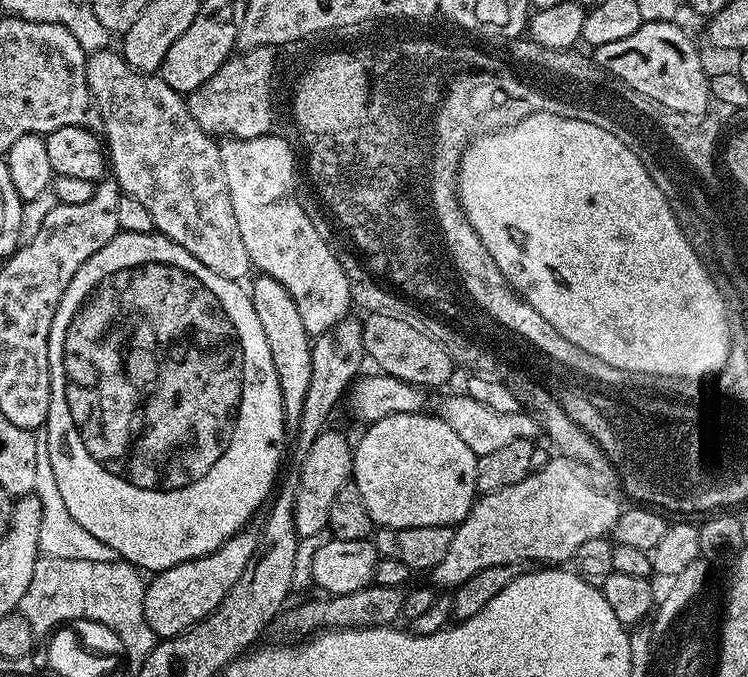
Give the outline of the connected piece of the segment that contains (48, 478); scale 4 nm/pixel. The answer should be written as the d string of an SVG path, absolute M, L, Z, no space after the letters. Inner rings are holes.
M47 427L35 429L33 436L37 455L34 494L42 502L42 523L39 535L41 553L50 557L81 559L90 562L110 562L119 559L117 552L112 547L99 541L71 517L70 510L67 509L62 493L59 491L58 481L55 479L54 468L51 465Z

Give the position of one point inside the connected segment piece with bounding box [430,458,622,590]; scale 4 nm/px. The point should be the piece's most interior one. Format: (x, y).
(545, 517)

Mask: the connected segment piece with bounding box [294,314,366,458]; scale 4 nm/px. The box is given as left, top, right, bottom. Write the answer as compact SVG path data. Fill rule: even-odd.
M349 314L338 321L333 328L326 330L326 334L312 340L310 390L306 392L306 406L302 406L300 425L294 430L297 457L303 458L314 445L315 440L329 427L328 418L332 414L332 407L339 400L345 399L346 393L361 375L360 367L366 364L363 329L361 317Z

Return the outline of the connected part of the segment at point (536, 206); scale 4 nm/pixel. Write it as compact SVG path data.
M532 113L522 117L512 127L502 127L499 131L481 134L465 151L459 169L459 199L464 217L474 226L482 245L486 246L490 258L502 270L508 279L508 285L515 290L521 300L526 301L554 330L558 330L566 344L573 344L576 349L586 350L588 356L602 358L604 364L616 368L620 374L635 374L646 378L650 374L674 373L683 375L704 374L716 376L726 362L726 345L724 342L724 312L718 310L718 297L714 288L708 285L708 279L696 264L694 250L686 248L684 239L687 234L680 227L676 216L668 216L668 208L664 208L664 200L660 200L660 192L652 188L652 180L644 176L646 166L637 154L632 156L628 148L620 148L608 132L600 132L594 128L593 122L567 120L558 114Z

